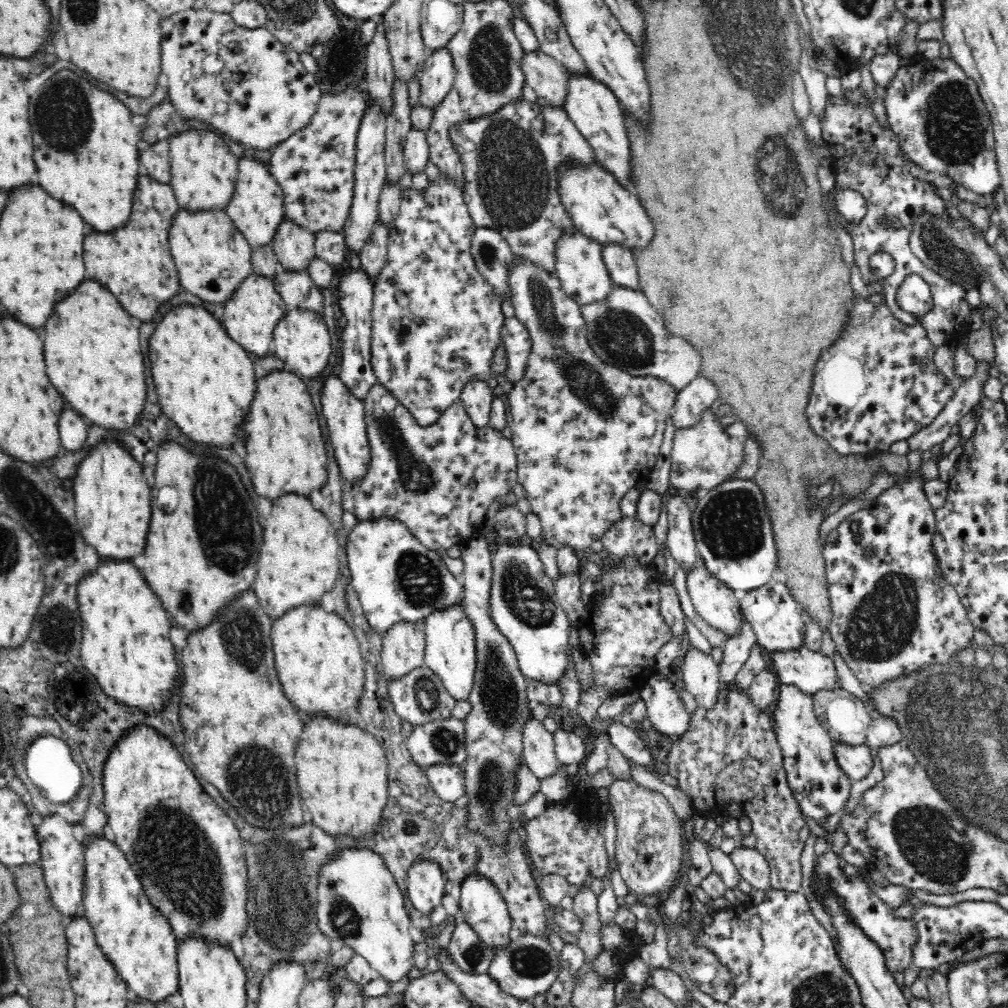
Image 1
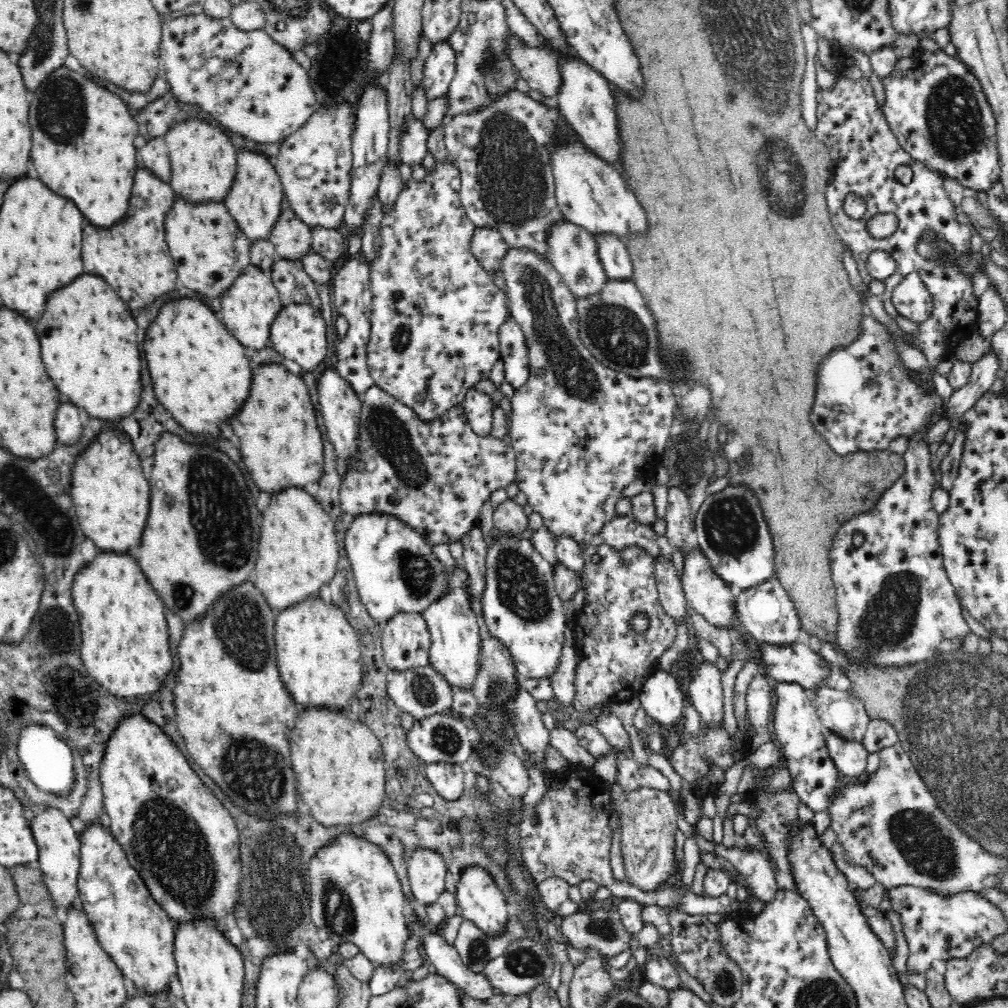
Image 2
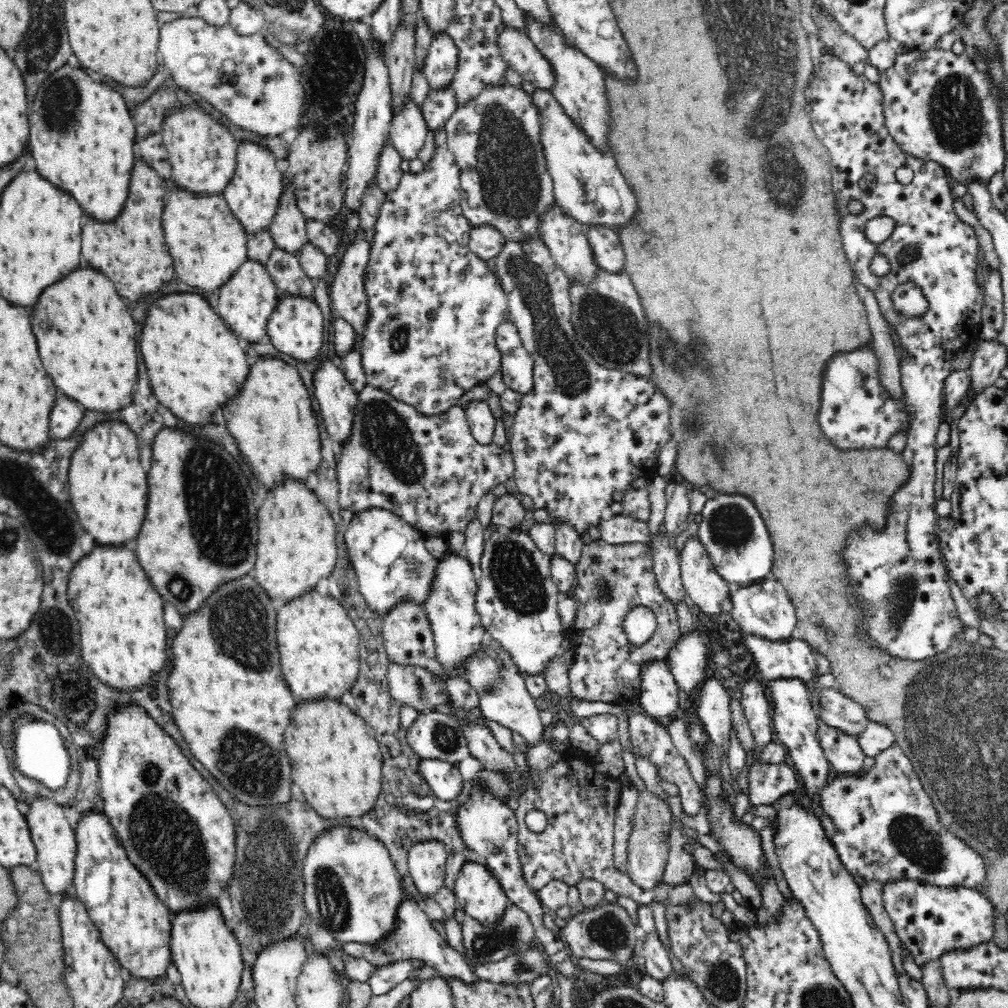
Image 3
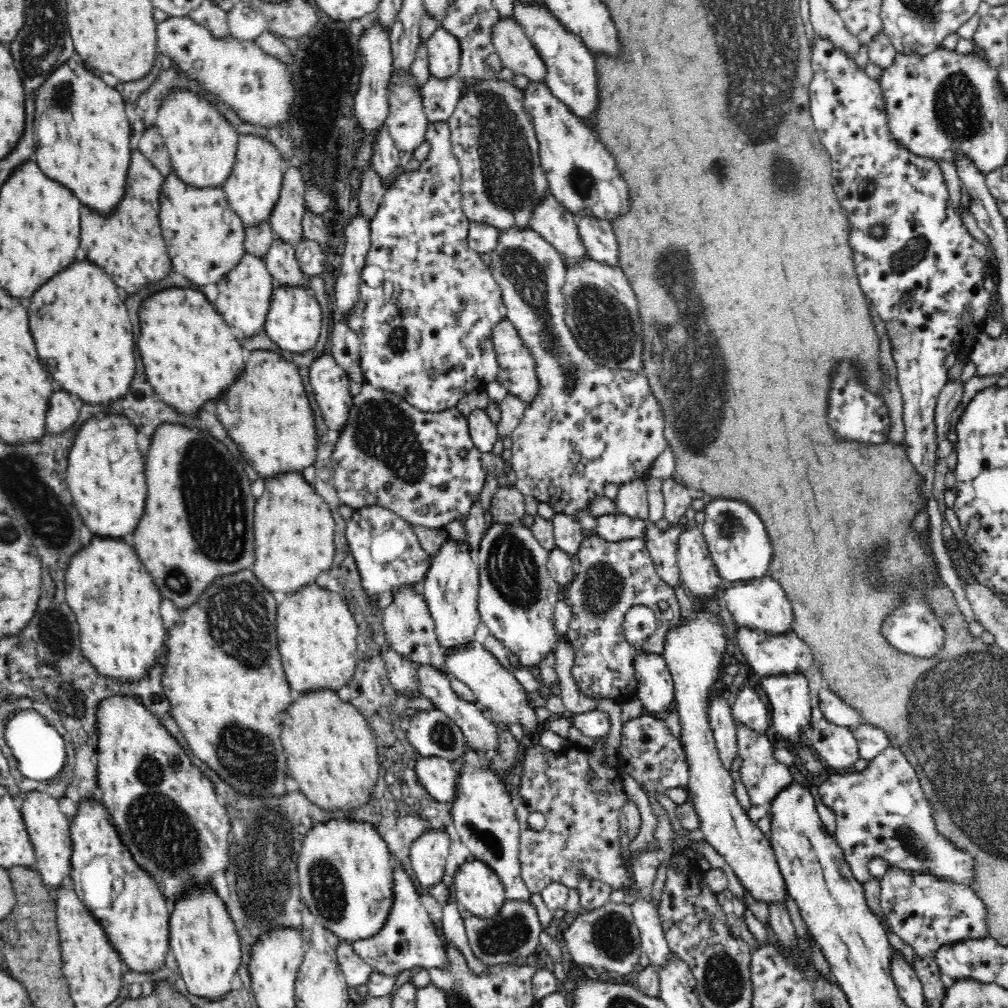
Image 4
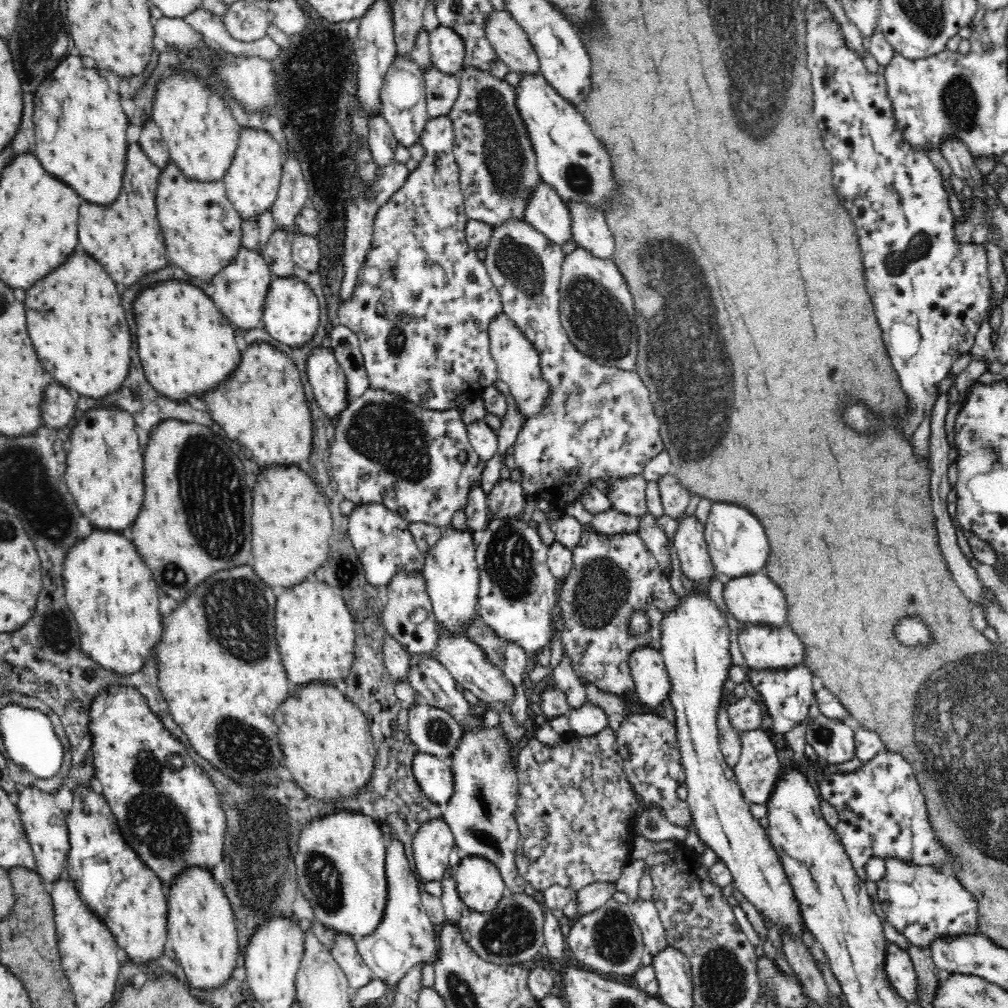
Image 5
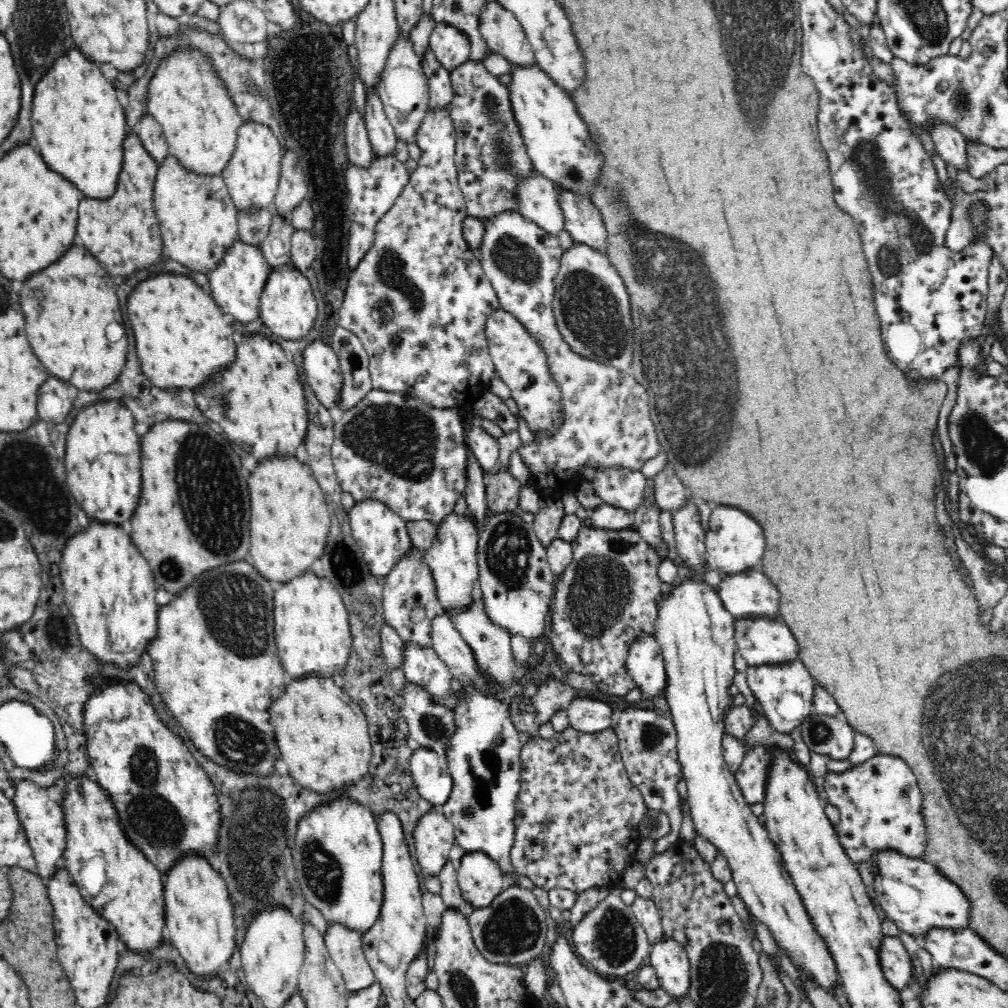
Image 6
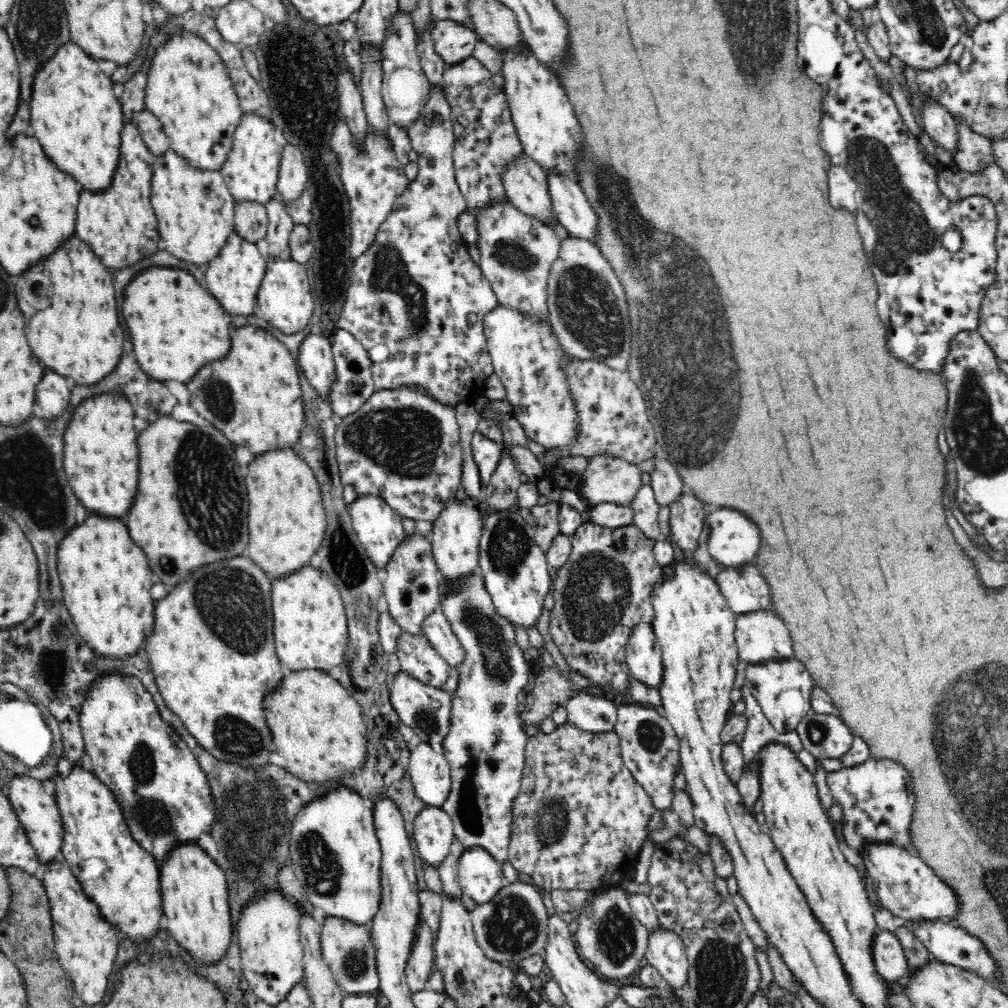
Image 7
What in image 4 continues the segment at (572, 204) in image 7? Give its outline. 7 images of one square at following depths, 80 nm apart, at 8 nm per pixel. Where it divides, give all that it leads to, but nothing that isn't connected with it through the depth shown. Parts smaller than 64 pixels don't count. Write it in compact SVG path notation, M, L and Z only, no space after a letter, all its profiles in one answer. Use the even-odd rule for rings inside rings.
M593 216L577 218L577 223L588 257L610 268L620 267L620 249L612 223Z

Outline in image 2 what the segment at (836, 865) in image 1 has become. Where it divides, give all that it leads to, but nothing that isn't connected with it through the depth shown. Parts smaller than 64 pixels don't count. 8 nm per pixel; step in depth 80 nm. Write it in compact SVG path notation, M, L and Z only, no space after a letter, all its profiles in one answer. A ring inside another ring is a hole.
M847 880L845 886L853 894L853 898L857 900L857 907L862 913L863 920L870 927L871 934L883 944L890 960L893 961L898 956L898 936L896 936L898 932L896 932L894 924L888 920L887 911L882 910L881 907L872 906L870 902L866 902L864 894L862 894L862 888L858 884L854 884L852 880Z

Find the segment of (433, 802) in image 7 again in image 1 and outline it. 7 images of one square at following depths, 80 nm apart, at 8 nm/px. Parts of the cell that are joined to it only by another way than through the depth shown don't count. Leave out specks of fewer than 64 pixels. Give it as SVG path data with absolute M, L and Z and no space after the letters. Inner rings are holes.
M436 765L424 769L432 790L438 798L457 803L465 796L465 778L458 765Z

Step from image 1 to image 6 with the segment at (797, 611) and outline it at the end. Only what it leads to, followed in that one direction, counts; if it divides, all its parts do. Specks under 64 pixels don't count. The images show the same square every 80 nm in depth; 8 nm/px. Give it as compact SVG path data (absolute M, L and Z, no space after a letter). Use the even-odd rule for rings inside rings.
M759 569L723 576L718 594L735 620L781 618L780 592Z

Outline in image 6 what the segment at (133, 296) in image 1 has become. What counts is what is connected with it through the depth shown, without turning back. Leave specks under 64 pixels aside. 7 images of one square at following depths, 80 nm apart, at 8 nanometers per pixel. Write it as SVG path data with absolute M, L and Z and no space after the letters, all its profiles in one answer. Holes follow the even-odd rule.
M128 134L124 144L122 180L114 200L82 200L78 208L78 234L76 238L88 252L98 258L110 276L128 280L136 270L144 270L162 262L162 234L152 204L159 164L148 154L136 134Z

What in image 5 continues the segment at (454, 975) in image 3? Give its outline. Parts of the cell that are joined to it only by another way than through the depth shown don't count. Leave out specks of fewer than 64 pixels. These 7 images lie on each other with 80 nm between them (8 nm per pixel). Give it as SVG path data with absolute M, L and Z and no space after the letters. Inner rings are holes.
M387 840L386 876L388 877L389 899L384 918L377 930L370 936L355 938L355 945L364 962L371 968L374 977L378 977L393 990L399 980L410 968L421 965L433 965L438 962L441 944L436 940L434 923L430 920L421 901L419 881L410 870L403 846L397 840Z

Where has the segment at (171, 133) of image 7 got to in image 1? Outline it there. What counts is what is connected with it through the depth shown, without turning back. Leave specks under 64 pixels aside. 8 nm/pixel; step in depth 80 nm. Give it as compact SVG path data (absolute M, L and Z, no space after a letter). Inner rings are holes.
M185 130L169 140L171 180L180 208L188 212L225 210L230 198L234 197L238 180L239 159L230 154L228 144L214 132Z

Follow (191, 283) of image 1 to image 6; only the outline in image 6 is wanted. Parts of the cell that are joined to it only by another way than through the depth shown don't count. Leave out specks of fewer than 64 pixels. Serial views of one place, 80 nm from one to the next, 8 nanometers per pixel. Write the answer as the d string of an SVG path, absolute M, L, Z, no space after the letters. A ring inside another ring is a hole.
M171 155L159 165L154 206L162 228L163 256L193 272L207 274L218 268L230 246L239 240L238 212L221 176L191 174Z

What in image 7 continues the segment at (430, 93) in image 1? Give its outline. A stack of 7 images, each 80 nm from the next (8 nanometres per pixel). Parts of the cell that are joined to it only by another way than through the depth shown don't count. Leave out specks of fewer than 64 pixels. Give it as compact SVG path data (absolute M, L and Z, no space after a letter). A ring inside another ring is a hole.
M450 20L436 21L431 28L430 38L436 54L447 66L461 64L471 58L478 42L474 30Z

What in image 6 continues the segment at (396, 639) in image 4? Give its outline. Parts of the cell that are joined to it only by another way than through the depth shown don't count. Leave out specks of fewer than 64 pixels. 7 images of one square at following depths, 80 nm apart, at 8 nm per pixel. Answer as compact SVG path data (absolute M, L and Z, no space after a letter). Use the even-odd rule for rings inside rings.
M416 551L405 557L383 581L383 619L396 631L405 644L413 644L421 650L433 648L432 620L442 614L436 603L436 592L430 571L424 563L424 551Z

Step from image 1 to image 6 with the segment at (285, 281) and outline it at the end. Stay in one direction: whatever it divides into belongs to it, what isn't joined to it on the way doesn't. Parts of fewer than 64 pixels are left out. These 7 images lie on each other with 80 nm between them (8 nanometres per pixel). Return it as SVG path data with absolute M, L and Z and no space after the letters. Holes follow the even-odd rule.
M273 214L272 226L266 240L258 247L271 269L293 265L291 257L291 238L295 228L288 219Z

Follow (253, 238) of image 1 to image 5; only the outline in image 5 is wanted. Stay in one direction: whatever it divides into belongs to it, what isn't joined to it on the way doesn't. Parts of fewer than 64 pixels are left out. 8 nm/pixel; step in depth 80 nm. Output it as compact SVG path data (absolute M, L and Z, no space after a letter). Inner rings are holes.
M241 129L239 143L223 184L229 201L241 220L256 220L271 210L278 197L283 174L284 154L274 137L263 130Z

